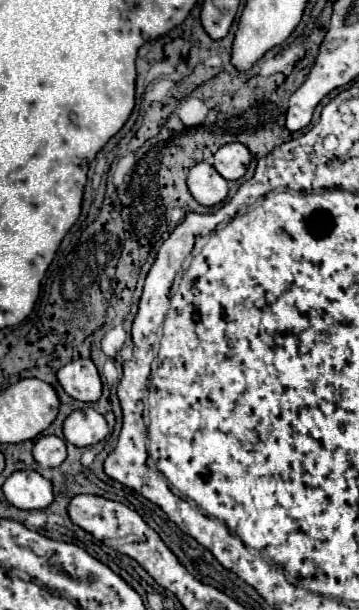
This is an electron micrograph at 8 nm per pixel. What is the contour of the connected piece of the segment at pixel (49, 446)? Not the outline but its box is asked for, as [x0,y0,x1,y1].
[32,435,66,467]

